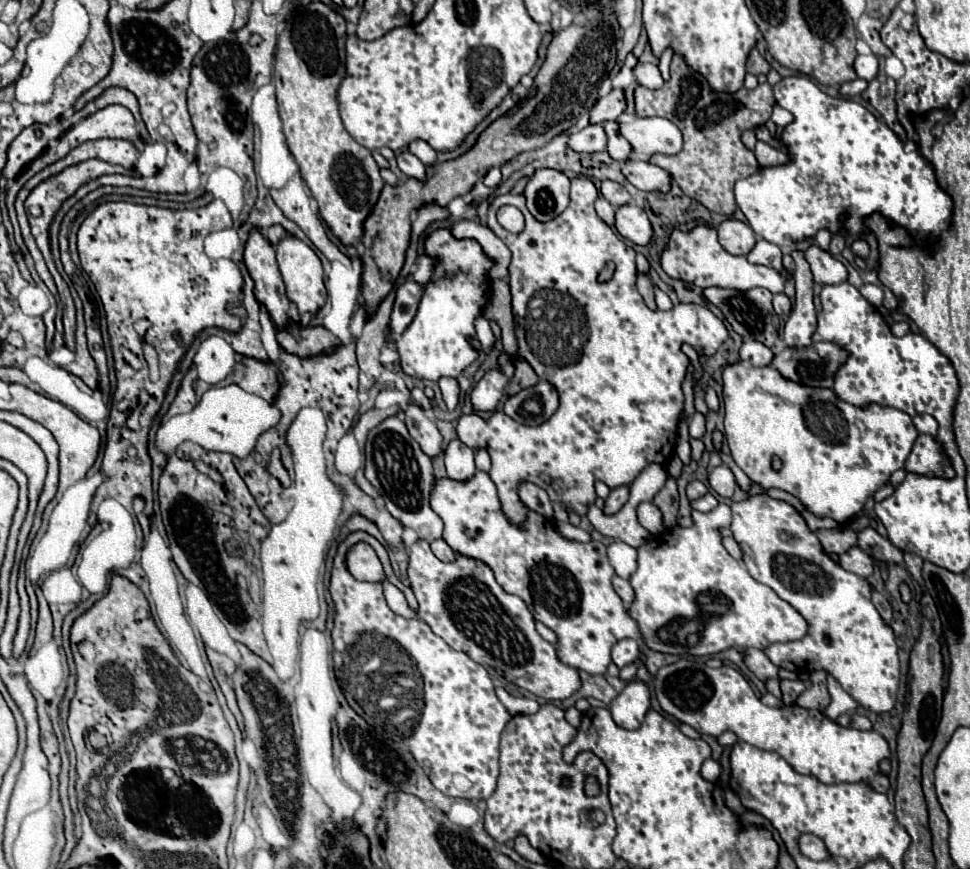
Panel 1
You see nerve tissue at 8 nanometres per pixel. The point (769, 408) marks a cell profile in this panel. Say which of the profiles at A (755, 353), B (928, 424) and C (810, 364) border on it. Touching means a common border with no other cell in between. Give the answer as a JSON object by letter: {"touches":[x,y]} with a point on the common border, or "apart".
{"A":{"touches":[754,365]},"B":{"touches":[914,425]},"C":{"touches":[795,381]}}

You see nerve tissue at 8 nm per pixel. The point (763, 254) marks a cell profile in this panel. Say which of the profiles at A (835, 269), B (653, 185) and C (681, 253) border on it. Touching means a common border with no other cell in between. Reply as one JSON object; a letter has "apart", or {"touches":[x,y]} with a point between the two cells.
{"A":"apart","B":"apart","C":{"touches":[766,265]}}

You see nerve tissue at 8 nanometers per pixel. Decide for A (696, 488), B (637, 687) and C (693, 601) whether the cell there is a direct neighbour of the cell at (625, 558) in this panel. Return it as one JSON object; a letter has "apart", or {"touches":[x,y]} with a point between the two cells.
{"A":"apart","B":"apart","C":{"touches":[637,563]}}

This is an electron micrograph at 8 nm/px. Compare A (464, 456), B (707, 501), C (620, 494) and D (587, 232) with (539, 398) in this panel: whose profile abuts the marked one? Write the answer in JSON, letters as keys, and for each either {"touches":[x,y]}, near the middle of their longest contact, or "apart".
{"A":"apart","B":"apart","C":"apart","D":{"touches":[547,419]}}

